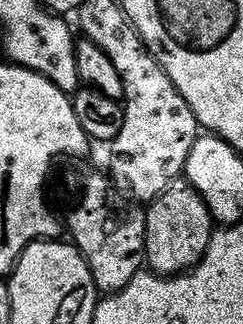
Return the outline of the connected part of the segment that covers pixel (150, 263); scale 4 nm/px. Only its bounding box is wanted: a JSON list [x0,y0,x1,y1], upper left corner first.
[144,179,214,275]

